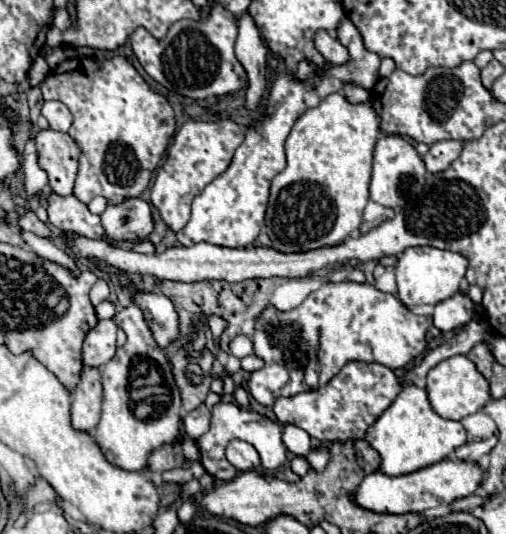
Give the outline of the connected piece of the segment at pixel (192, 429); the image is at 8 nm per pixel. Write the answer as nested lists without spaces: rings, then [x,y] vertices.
[[[202,404],[190,414],[186,414],[184,422],[186,422],[186,436],[192,440],[198,440],[210,428],[210,410]]]

